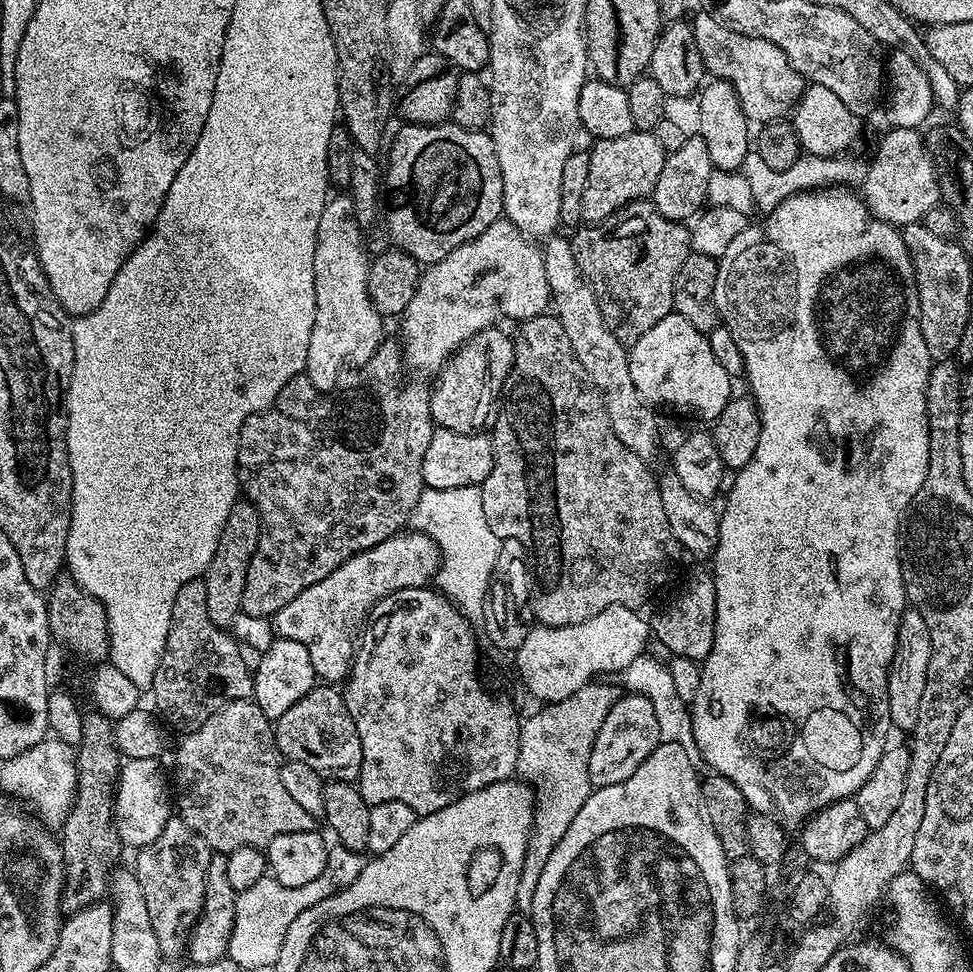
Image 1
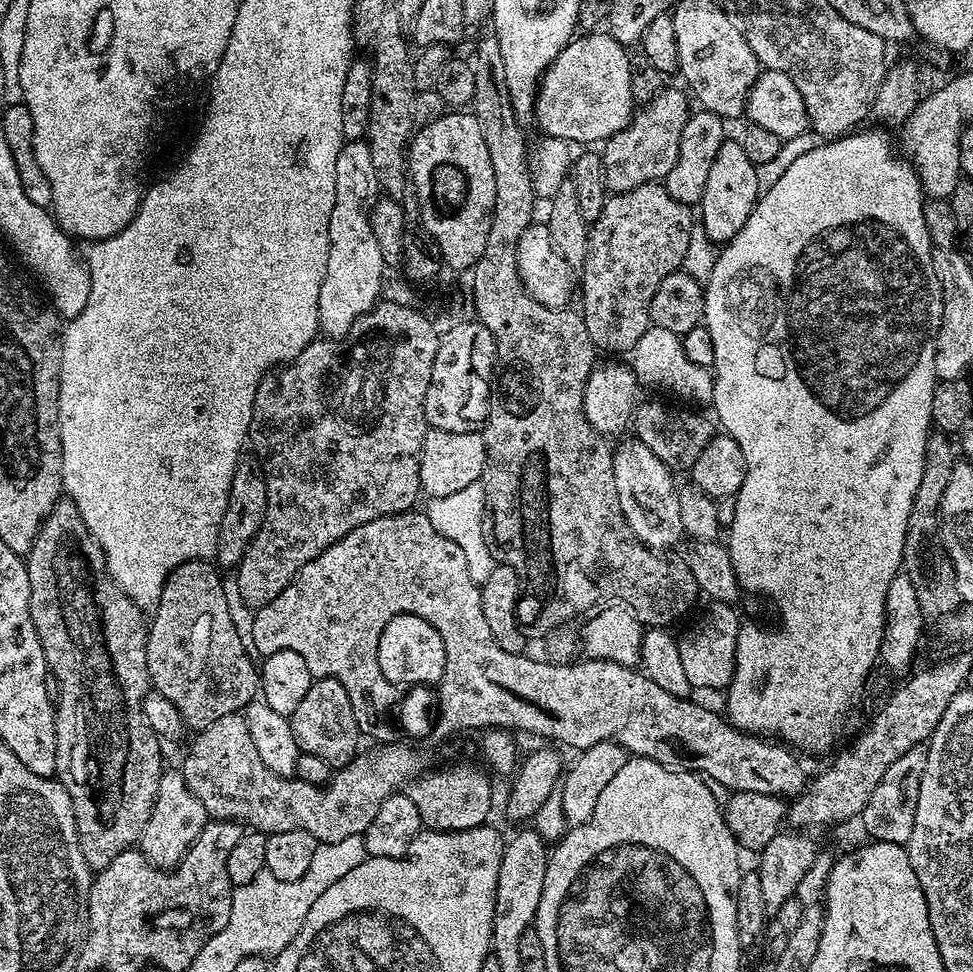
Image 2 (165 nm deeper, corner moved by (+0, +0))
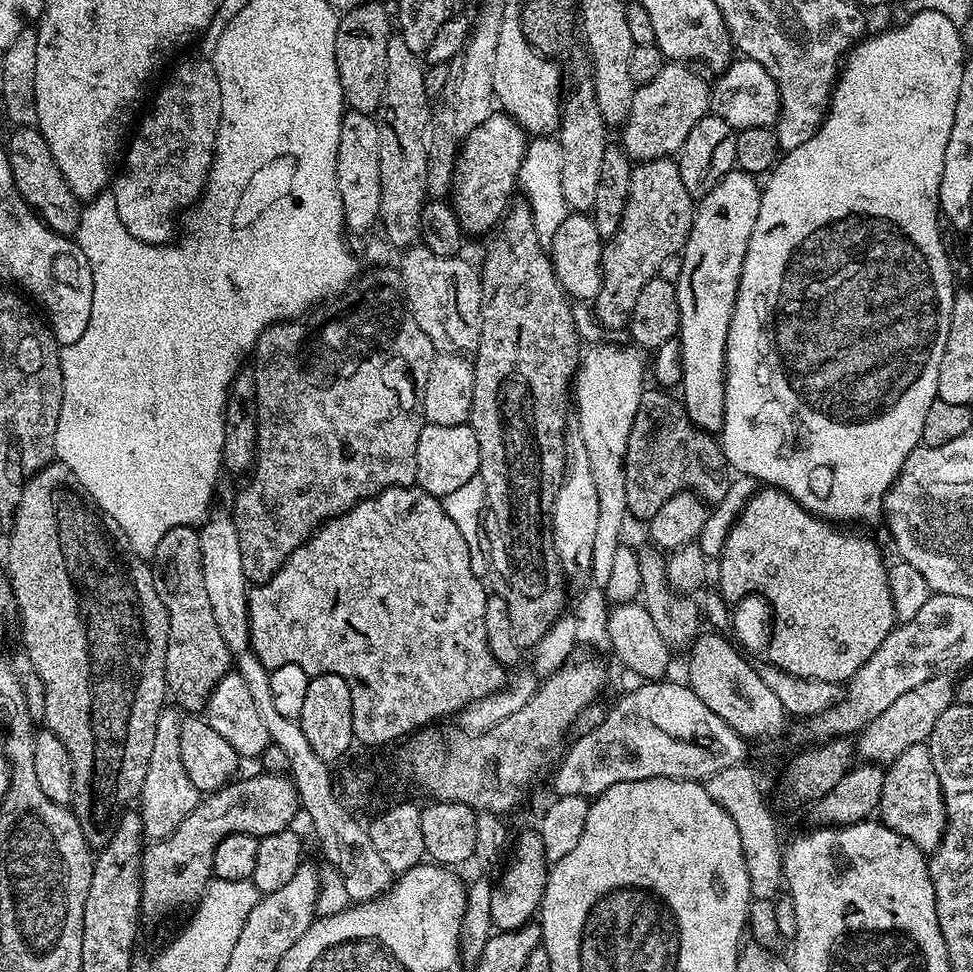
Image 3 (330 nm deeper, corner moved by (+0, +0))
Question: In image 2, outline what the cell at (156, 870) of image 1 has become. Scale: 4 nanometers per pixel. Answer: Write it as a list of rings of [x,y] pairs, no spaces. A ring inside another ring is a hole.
[[[165,771],[158,782],[158,794],[154,806],[150,810],[150,818],[146,818],[146,826],[142,826],[142,834],[138,841],[138,850],[154,867],[171,870],[180,863],[180,859],[190,850],[190,846],[202,834],[210,817],[206,806],[190,794],[184,781],[183,771]]]

